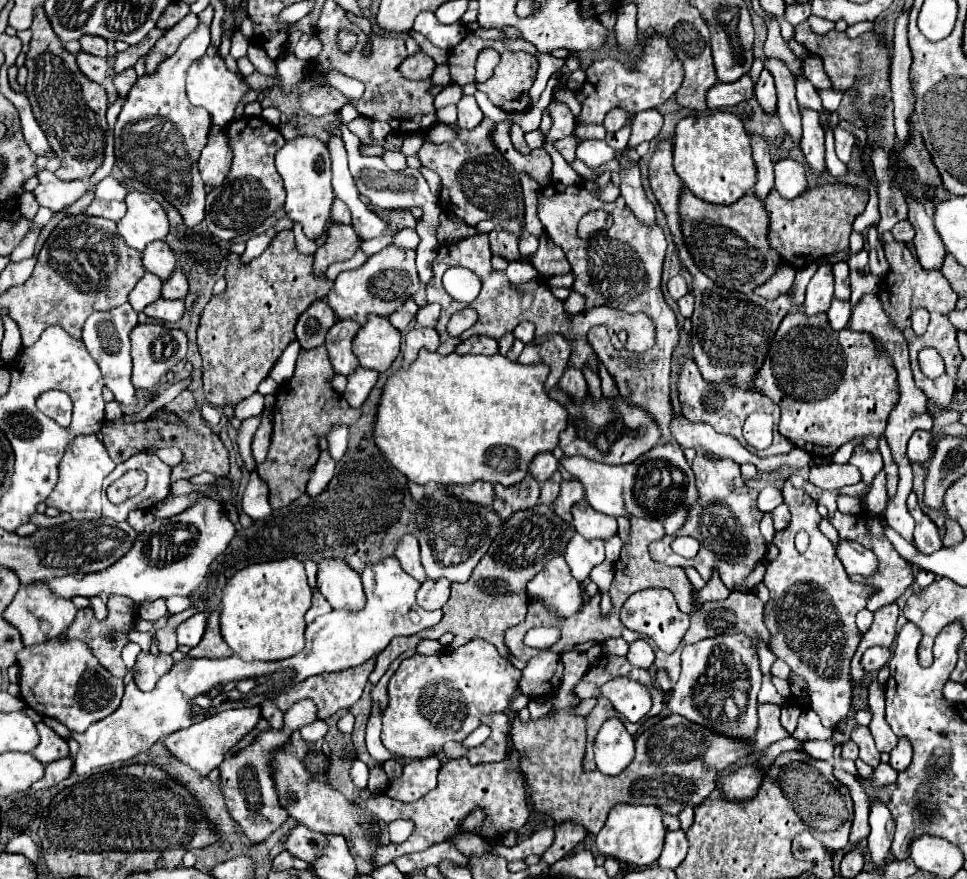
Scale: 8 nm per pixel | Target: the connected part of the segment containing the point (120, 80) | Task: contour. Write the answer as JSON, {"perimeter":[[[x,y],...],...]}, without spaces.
{"perimeter":[[[128,68],[126,72],[116,74],[114,84],[116,84],[116,88],[118,88],[118,94],[124,98],[124,96],[128,94],[128,90],[132,90],[132,86],[136,84],[136,80],[138,80],[138,74],[136,74],[134,68]]]}

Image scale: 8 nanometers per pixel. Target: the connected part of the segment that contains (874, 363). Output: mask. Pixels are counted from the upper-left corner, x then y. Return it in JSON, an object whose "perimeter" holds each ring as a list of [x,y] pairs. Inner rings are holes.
{"perimeter":[[[790,312],[766,354],[766,360],[756,376],[756,388],[776,402],[782,410],[782,418],[778,424],[780,434],[796,442],[798,448],[814,454],[814,456],[832,456],[842,444],[862,438],[862,446],[870,452],[878,450],[878,438],[886,430],[888,414],[898,402],[898,384],[896,370],[888,358],[880,358],[876,352],[876,344],[868,334],[854,332],[850,328],[832,330],[826,314],[806,316],[800,312]]]}

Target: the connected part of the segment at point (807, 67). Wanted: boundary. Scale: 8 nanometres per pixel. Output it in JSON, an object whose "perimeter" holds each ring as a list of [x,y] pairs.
{"perimeter":[[[812,54],[810,58],[802,60],[802,68],[804,68],[804,76],[812,82],[812,86],[816,90],[824,90],[824,88],[830,88],[832,80],[826,76],[826,70],[822,66],[822,58],[816,54]]]}

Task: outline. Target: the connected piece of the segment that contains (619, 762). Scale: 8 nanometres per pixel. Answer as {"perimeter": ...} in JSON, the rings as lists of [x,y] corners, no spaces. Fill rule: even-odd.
{"perimeter":[[[608,718],[594,742],[596,766],[608,776],[620,774],[634,758],[632,736],[620,718]]]}

